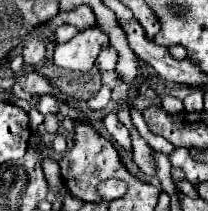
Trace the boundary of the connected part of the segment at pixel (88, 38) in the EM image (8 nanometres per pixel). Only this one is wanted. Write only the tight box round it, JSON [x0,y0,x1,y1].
[54,28,110,72]

